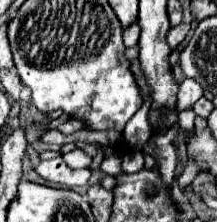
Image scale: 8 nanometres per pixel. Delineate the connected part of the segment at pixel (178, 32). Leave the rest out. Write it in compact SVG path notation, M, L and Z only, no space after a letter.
M179 24L179 26L173 26L171 30L169 30L169 34L167 34L167 44L169 44L169 48L177 48L185 38L187 38L187 34L189 34L189 24Z

